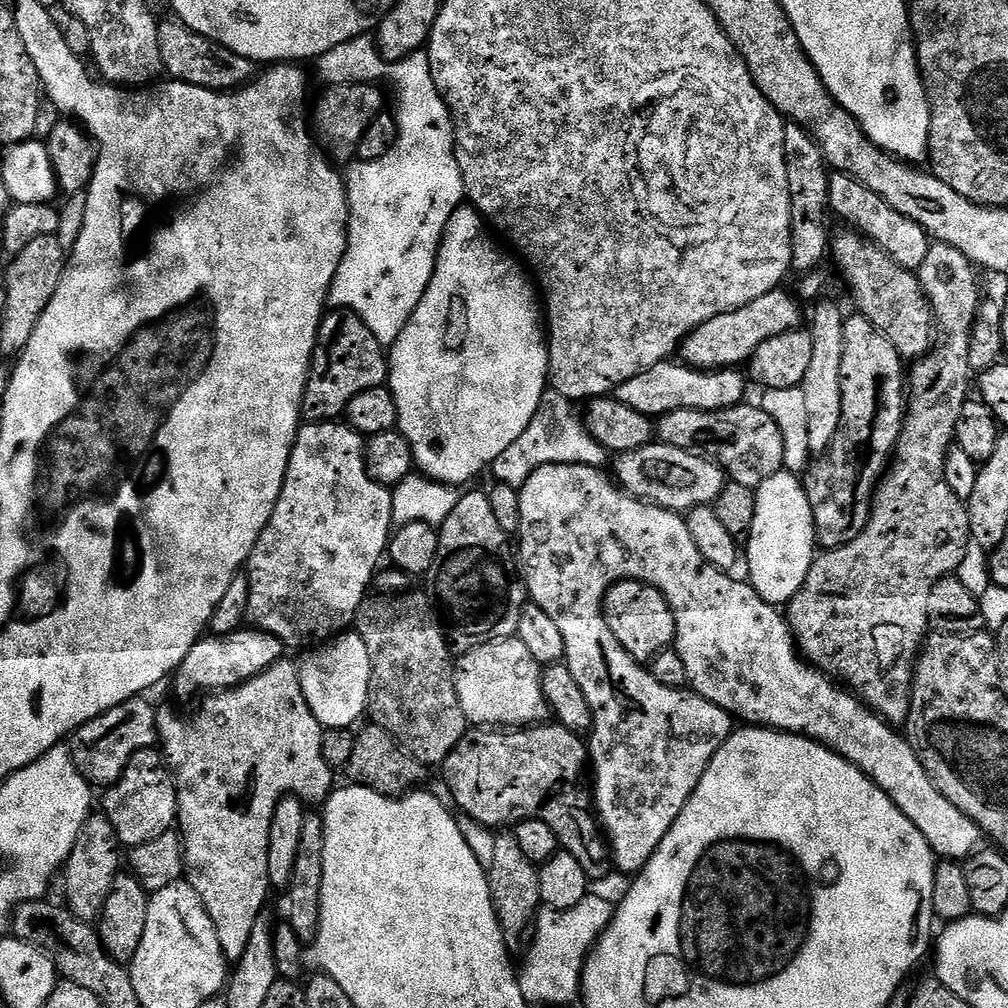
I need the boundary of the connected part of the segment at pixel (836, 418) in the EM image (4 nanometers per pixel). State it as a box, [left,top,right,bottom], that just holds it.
[801,299,845,456]

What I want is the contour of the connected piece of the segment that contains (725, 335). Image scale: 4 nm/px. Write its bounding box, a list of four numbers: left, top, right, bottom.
[678,291,801,372]

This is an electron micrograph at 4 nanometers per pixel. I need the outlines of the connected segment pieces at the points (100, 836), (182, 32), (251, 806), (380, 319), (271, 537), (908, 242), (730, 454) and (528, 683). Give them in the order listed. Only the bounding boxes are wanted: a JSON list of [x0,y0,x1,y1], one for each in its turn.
[[62,814,122,921],[158,18,257,92],[156,658,333,962],[314,35,466,346],[246,422,394,649],[828,171,933,270],[655,403,784,489],[455,638,550,730]]

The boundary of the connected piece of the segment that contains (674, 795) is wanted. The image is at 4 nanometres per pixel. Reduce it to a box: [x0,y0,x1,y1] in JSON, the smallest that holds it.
[518,464,982,874]

